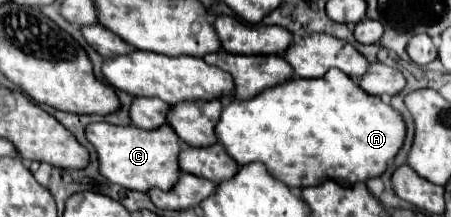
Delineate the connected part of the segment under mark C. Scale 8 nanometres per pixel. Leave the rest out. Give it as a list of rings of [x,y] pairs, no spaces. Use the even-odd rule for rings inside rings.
[[[93,123],[87,127],[87,139],[97,149],[101,175],[107,177],[111,183],[117,183],[125,189],[147,193],[153,187],[169,191],[179,181],[181,139],[169,125],[147,131],[135,125],[119,127],[111,123]]]

